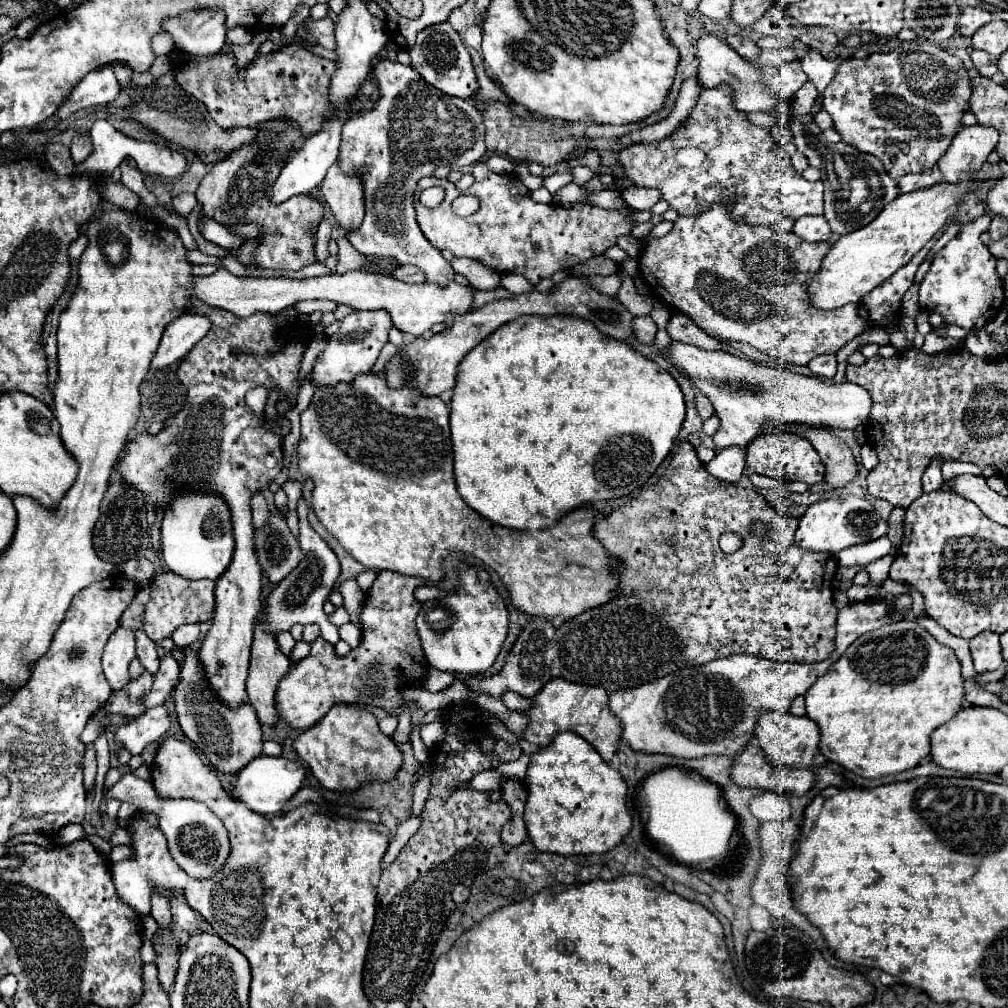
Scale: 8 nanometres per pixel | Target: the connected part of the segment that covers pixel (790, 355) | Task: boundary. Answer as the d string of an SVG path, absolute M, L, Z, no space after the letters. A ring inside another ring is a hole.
M714 203L700 215L680 215L668 235L650 239L638 265L648 285L656 289L662 301L668 307L690 315L690 319L708 335L720 337L722 341L746 343L772 359L782 359L792 365L808 365L816 355L840 351L867 328L867 323L858 315L858 303L820 311L814 309L808 299L808 279L820 269L828 245L830 241L808 243L794 233L778 233L772 227L736 223L724 203Z

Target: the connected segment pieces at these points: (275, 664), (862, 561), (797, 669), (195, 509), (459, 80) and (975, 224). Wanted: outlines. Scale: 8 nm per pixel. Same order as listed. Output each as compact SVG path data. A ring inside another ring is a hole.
M256 621L256 631L254 631L254 643L251 646L250 656L250 673L248 673L248 681L246 681L246 691L248 691L248 701L250 705L256 709L258 719L264 725L274 725L278 721L276 717L276 709L274 709L274 693L276 693L276 685L278 681L284 677L284 673L288 673L290 669L290 661L288 657L276 647L276 635L266 631L266 623L264 621Z
M888 537L884 539L874 539L872 543L860 543L856 547L846 547L836 555L840 567L866 567L890 551L890 541Z
M880 601L850 603L838 611L834 653L820 663L778 663L754 655L730 655L706 665L678 669L668 677L640 687L616 691L610 695L610 711L622 721L622 739L626 739L634 751L666 753L686 759L734 755L752 741L758 709L788 713L792 699L804 695L808 687L842 657L850 643L862 633L894 621L900 621L900 615L890 613Z
M184 493L168 505L162 521L162 557L168 569L184 579L216 581L230 565L234 553L232 525L226 503L216 495Z
M438 23L436 27L426 27L424 31L420 31L416 45L408 53L412 59L410 65L422 75L426 83L432 83L432 87L456 97L472 97L478 89L470 53L464 47L460 35L448 23Z
M982 215L964 225L958 235L934 257L930 271L920 283L920 307L938 313L946 323L958 325L966 331L984 329L986 321L1004 307L1002 279L996 275L996 259L982 245L980 235L988 229L990 215Z

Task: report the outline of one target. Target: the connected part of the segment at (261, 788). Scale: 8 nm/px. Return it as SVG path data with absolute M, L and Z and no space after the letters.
M260 755L234 775L234 783L226 789L226 793L258 815L276 815L280 813L282 805L302 787L302 783L304 783L304 767L300 761Z

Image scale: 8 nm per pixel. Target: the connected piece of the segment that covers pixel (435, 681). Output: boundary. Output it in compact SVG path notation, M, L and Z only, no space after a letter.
M430 667L422 683L424 683L424 689L428 691L442 691L448 685L452 685L452 681L454 681L454 673L444 673L444 671Z

